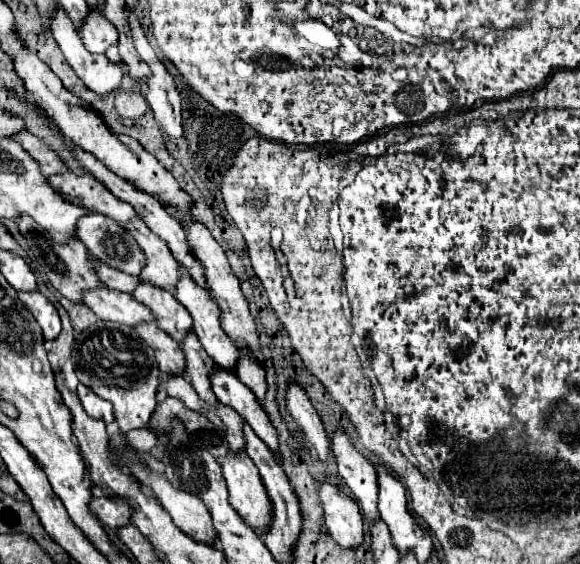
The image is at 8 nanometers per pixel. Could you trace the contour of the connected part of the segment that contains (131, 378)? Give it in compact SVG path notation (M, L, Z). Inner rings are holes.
M99 320L83 330L73 344L73 368L89 390L113 404L115 422L121 432L147 428L157 406L155 392L159 384L159 368L153 350L129 326Z

